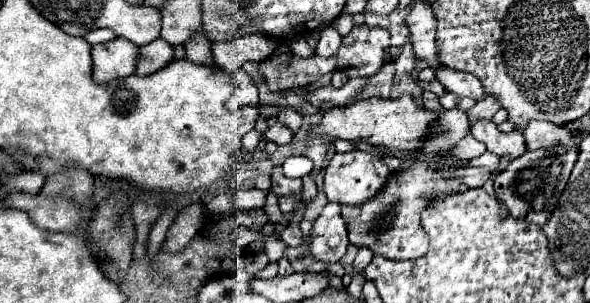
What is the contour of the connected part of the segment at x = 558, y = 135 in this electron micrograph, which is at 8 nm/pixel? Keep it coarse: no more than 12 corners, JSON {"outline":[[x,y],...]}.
{"outline":[[532,120],[526,130],[528,150],[548,144],[572,144],[564,126]]}

